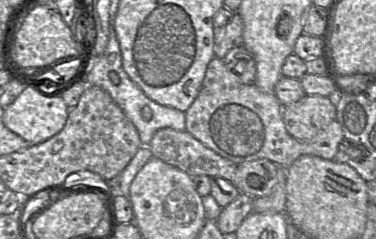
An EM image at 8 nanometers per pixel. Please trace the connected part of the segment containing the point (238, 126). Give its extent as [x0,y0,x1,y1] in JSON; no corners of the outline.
[185,57,343,168]

